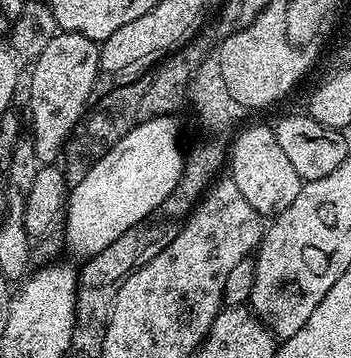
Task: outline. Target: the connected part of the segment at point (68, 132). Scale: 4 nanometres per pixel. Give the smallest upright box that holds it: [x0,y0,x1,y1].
[28,30,100,162]

